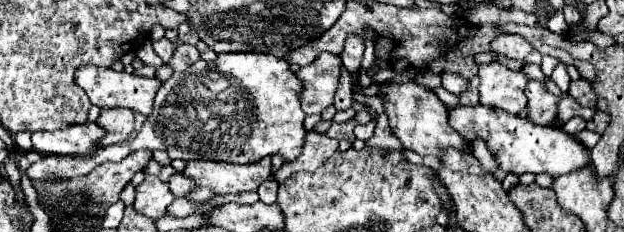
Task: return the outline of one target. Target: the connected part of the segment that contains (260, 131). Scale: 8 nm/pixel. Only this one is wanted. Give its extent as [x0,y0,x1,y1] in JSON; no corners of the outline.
[26,53,306,183]

